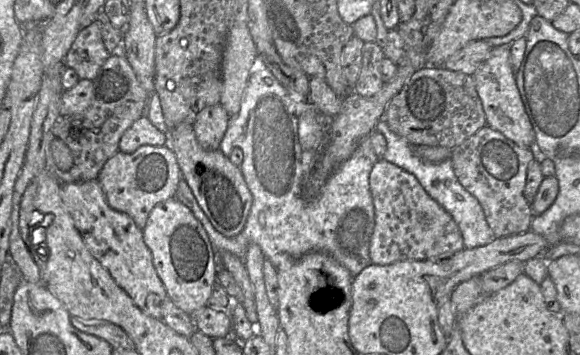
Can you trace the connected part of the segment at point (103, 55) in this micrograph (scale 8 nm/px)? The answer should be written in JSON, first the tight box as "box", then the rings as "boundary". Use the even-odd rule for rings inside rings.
{"box":[64,20,110,79],"boundary":[[[95,20],[81,28],[64,59],[65,67],[75,70],[79,79],[95,79],[110,55],[102,39],[101,27],[102,21]]]}

